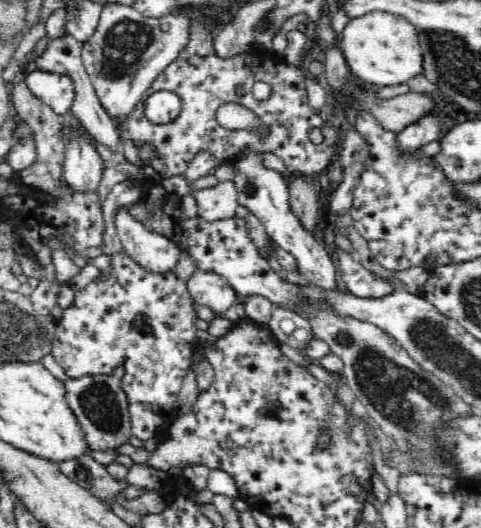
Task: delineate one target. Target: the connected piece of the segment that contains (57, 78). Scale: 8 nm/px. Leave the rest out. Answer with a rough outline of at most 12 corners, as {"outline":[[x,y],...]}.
{"outline":[[31,67],[20,78],[56,113],[72,108],[69,76]]}

